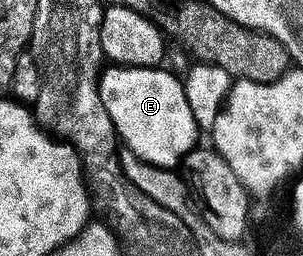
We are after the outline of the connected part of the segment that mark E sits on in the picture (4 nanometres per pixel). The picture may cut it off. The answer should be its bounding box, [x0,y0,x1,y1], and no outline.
[100,67,202,170]

